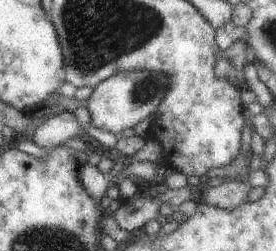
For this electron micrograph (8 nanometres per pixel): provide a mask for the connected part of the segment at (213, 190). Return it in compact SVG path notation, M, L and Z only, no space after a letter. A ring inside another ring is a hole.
M224 181L218 186L202 185L200 194L204 199L204 204L219 209L232 210L238 204L246 202L246 196L250 192L251 186L246 182Z

